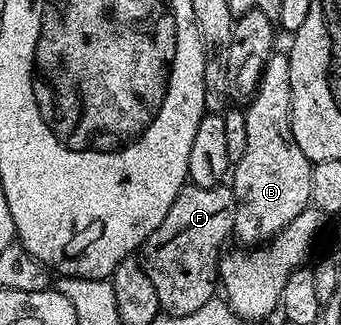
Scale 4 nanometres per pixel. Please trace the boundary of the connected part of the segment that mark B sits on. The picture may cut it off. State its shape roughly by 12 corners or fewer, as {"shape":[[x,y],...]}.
{"shape":[[290,57],[244,111],[233,235],[262,246],[311,207],[292,134]]}

